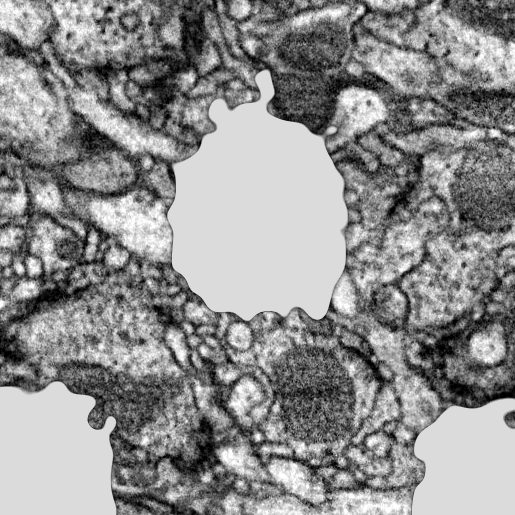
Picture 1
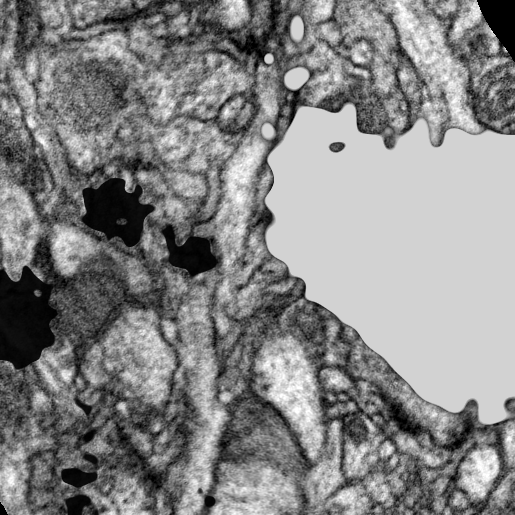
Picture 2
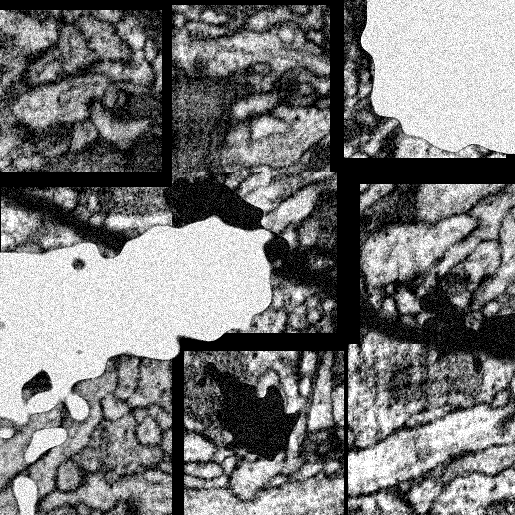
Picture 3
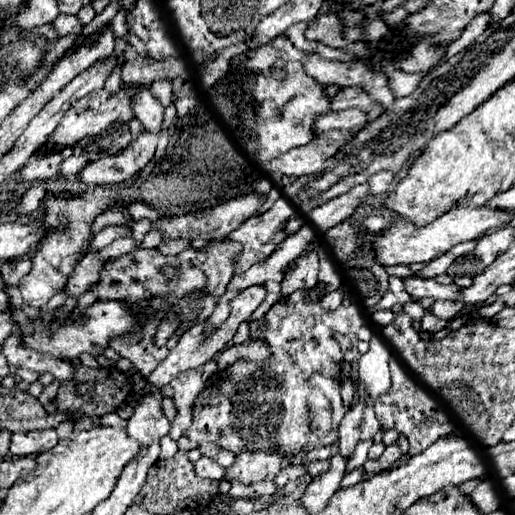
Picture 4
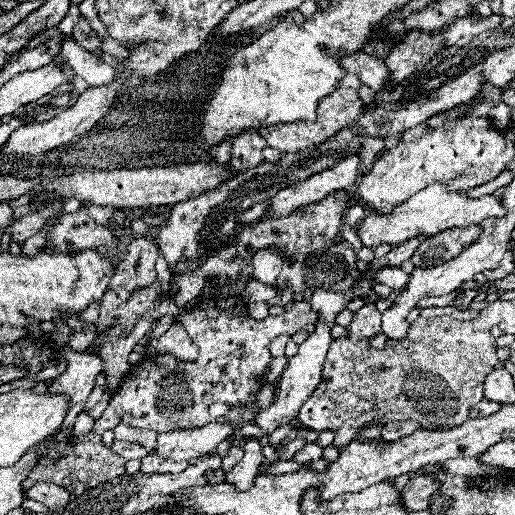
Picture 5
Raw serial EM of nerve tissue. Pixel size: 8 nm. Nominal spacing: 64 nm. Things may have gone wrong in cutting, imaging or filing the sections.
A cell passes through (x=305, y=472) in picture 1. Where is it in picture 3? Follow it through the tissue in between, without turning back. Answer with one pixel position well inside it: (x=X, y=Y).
(x=248, y=478)

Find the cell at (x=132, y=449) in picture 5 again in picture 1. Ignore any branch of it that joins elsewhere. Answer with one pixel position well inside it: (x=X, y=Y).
(x=379, y=443)

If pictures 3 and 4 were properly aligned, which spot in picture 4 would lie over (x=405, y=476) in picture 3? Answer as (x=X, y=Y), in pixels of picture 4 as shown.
(x=459, y=481)

